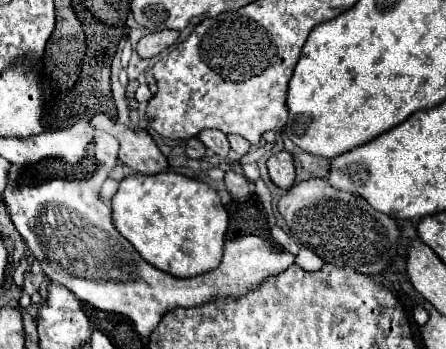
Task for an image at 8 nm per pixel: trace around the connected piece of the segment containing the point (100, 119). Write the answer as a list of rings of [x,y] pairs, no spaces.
[[[104,114],[95,115],[90,124],[108,132],[118,140],[120,161],[130,169],[134,169],[136,173],[156,175],[168,169],[168,159],[162,155],[162,151],[148,133],[144,131],[136,133],[133,128],[126,126],[122,129],[121,124]]]

